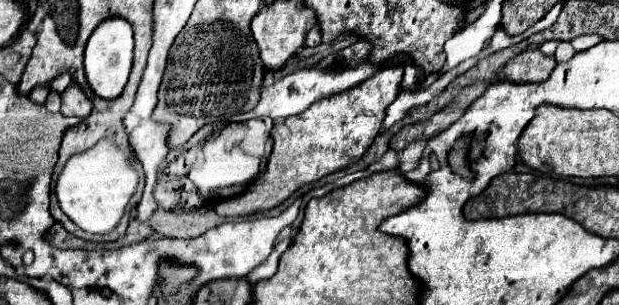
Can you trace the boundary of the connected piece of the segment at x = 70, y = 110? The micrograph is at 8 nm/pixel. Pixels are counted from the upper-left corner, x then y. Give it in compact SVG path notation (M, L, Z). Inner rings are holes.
M71 84L71 86L61 94L61 112L63 112L65 116L77 116L77 118L85 120L91 108L93 108L91 100L83 94L83 90L81 90L77 84Z

